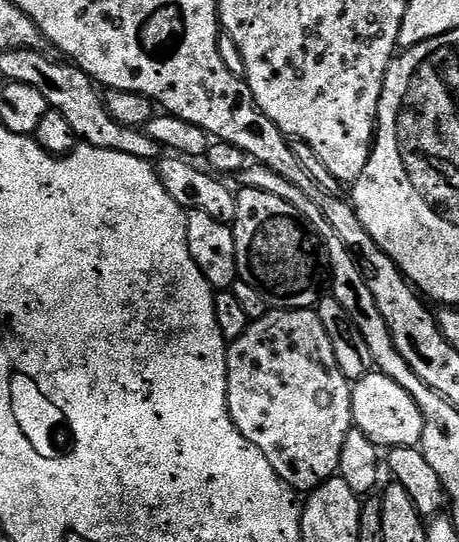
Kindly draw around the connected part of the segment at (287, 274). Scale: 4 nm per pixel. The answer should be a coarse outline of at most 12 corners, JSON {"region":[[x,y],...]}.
{"region":[[243,188],[238,281],[277,310],[312,309],[325,249],[291,204]]}

